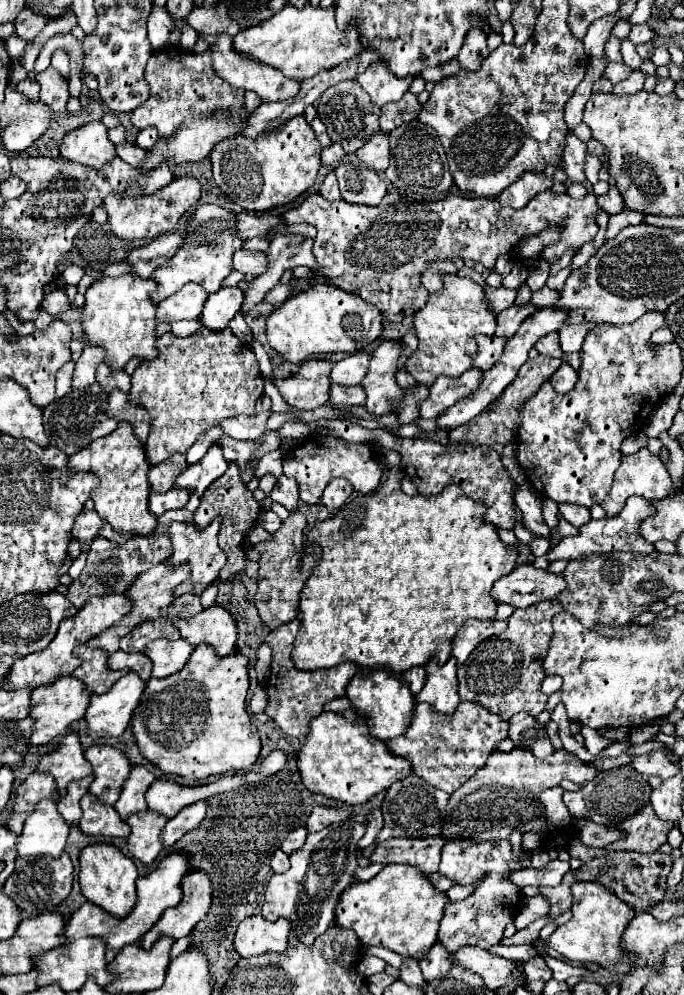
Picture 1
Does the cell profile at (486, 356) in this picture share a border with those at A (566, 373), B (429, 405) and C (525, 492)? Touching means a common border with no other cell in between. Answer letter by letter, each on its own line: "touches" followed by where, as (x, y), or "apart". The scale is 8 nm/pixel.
A: apart
B: touches (478, 368)
C: apart

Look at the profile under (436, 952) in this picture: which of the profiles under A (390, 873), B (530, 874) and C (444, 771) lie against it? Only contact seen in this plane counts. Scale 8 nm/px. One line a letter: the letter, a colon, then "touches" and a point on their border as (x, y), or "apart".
A: touches (428, 950)
B: apart
C: apart

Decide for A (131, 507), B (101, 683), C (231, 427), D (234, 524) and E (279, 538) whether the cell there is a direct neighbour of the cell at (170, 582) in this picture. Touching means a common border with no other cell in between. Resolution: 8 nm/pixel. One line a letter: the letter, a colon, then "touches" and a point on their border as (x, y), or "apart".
A: apart
B: touches (97, 648)
C: apart
D: apart
E: apart

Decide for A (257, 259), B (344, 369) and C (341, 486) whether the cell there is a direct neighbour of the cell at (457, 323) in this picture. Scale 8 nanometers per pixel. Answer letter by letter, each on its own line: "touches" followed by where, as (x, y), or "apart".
A: apart
B: apart
C: apart

